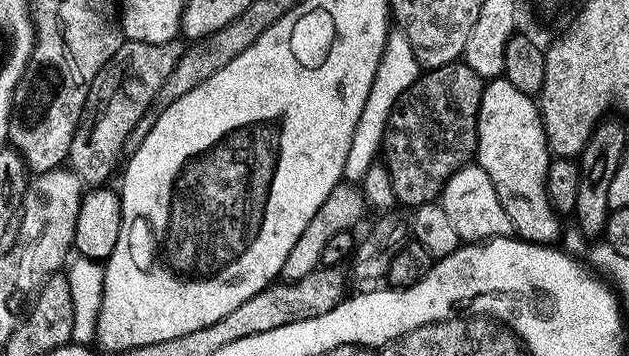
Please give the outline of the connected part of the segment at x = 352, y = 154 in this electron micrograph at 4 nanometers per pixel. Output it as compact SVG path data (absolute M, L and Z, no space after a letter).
M398 28L389 29L384 55L378 64L378 72L374 72L374 84L370 84L370 96L366 96L366 108L362 108L362 116L358 116L358 128L354 128L354 140L350 140L350 152L346 152L344 178L349 183L359 183L367 169L377 161L390 112L402 92L406 92L406 88L410 88L410 84L414 84L421 73L422 67L414 56L410 40L406 40L406 36Z

